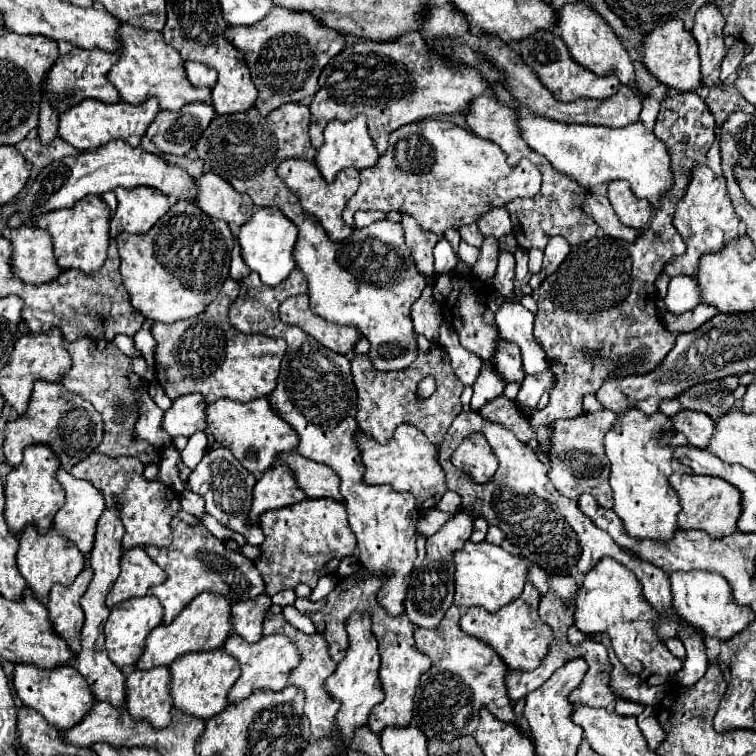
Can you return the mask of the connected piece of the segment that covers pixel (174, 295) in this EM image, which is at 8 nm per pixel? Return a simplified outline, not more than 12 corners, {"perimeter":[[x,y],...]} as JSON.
{"perimeter":[[194,199],[120,233],[130,305],[200,315],[228,279],[234,235]]}

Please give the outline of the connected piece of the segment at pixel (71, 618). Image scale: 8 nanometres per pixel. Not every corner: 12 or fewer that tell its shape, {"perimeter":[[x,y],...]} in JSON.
{"perimeter":[[92,571],[70,587],[54,585],[48,619],[58,637],[80,653],[80,597]]}

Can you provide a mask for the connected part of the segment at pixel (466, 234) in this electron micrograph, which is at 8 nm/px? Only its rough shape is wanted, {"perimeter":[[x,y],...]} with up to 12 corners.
{"perimeter":[[464,225],[458,229],[462,241],[482,247],[484,235],[478,225]]}

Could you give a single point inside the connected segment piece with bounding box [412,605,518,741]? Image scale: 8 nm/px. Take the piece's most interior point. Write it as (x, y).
(465, 676)

